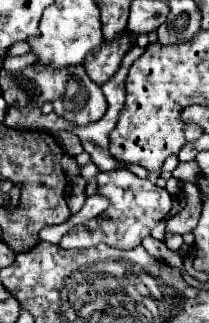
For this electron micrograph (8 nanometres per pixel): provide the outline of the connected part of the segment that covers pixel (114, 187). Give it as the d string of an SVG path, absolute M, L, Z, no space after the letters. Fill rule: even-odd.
M114 169L108 173L100 171L96 179L98 179L98 193L110 199L110 207L102 213L102 217L86 221L82 223L82 227L80 225L72 227L60 241L62 249L80 249L80 247L92 247L98 243L106 243L116 249L134 249L170 213L172 197L168 195L168 191L162 187L156 187L148 179L136 177L130 169Z

